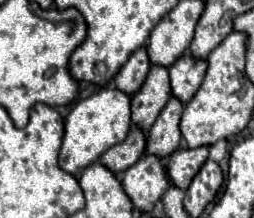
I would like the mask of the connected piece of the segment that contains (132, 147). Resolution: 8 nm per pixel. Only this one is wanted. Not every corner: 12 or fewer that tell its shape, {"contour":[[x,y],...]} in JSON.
{"contour":[[133,124],[123,144],[99,160],[123,172],[145,154],[145,132]]}

